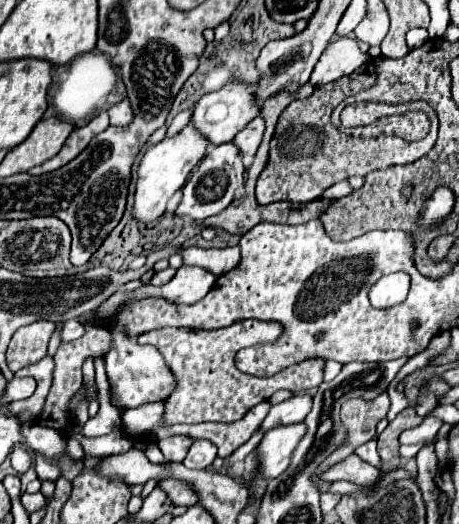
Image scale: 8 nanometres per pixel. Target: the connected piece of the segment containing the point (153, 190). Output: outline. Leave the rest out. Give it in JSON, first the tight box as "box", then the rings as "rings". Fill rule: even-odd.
{"box":[134,123,208,223],"rings":[[[188,123],[178,135],[164,137],[160,143],[152,145],[138,167],[138,181],[136,181],[136,197],[134,197],[134,217],[142,219],[144,223],[156,221],[166,211],[168,199],[174,191],[182,189],[190,171],[204,159],[208,149],[208,139]]]}

